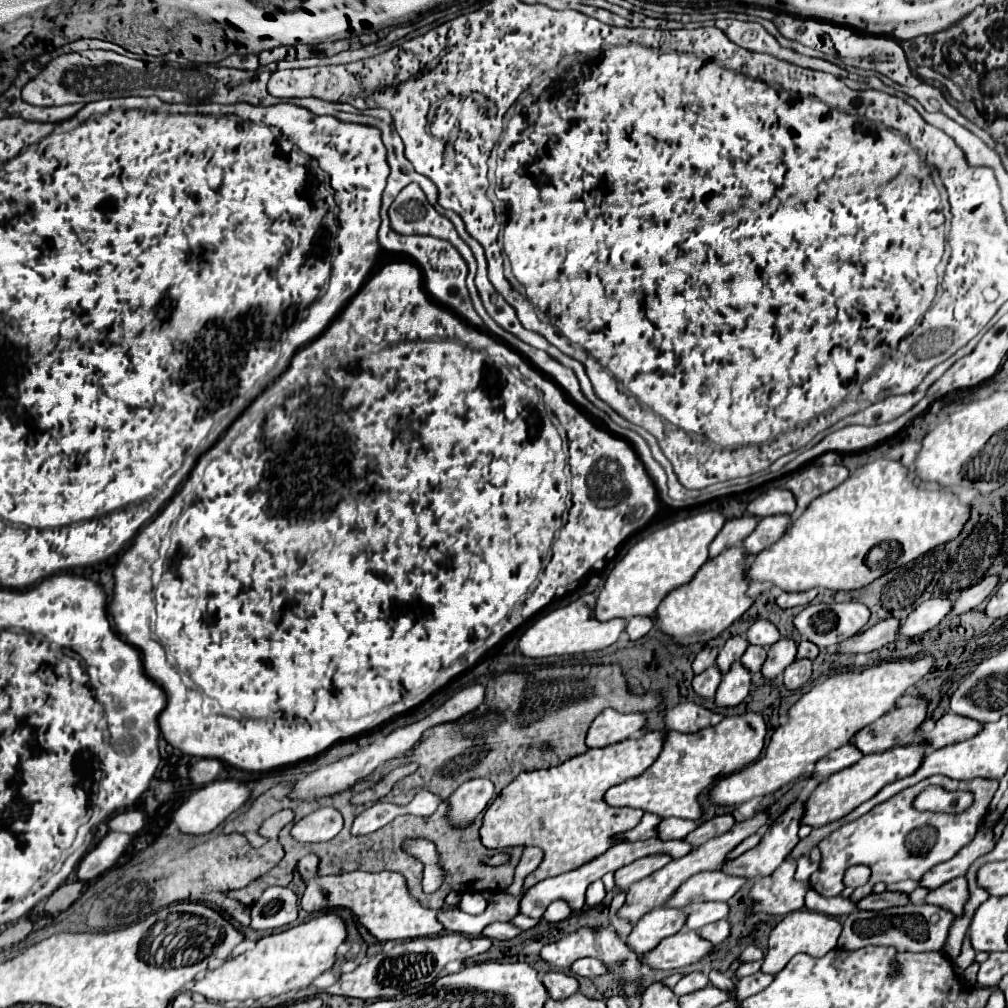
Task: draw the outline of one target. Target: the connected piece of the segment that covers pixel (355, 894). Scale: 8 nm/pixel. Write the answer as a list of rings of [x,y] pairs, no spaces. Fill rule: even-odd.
[[[314,854],[304,856],[297,864],[297,870],[306,885],[302,910],[324,912],[332,908],[348,908],[378,942],[430,938],[442,932],[442,926],[436,920],[440,910],[418,906],[418,902],[406,892],[406,880],[398,872],[348,872],[342,876],[320,876],[318,864],[319,859]]]

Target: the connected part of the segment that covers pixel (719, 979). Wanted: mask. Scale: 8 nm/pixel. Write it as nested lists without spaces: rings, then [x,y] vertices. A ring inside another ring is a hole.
[[[710,970],[710,982],[716,986],[716,988],[720,988],[720,990],[730,990],[734,984],[732,984],[732,980],[726,976],[726,974],[722,974],[720,970]]]

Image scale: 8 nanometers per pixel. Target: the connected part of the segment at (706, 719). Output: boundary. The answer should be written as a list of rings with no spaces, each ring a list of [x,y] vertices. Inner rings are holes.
[[[680,702],[678,706],[666,710],[664,722],[668,730],[678,730],[678,732],[698,732],[702,728],[714,726],[722,720],[720,714],[714,714],[694,702]]]

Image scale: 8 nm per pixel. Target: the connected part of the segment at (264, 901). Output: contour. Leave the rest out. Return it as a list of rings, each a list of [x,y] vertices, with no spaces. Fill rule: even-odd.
[[[268,886],[258,902],[252,906],[250,928],[256,932],[268,932],[296,922],[298,898],[286,886]]]

